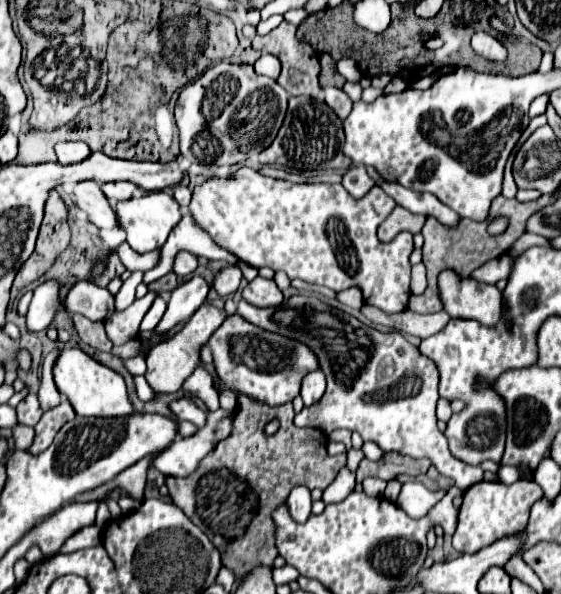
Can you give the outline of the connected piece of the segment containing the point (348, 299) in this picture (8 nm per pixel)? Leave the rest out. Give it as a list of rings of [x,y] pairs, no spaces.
[[[349,287],[341,293],[337,293],[337,299],[349,307],[355,307],[355,309],[361,309],[363,307],[363,293],[359,287]]]

